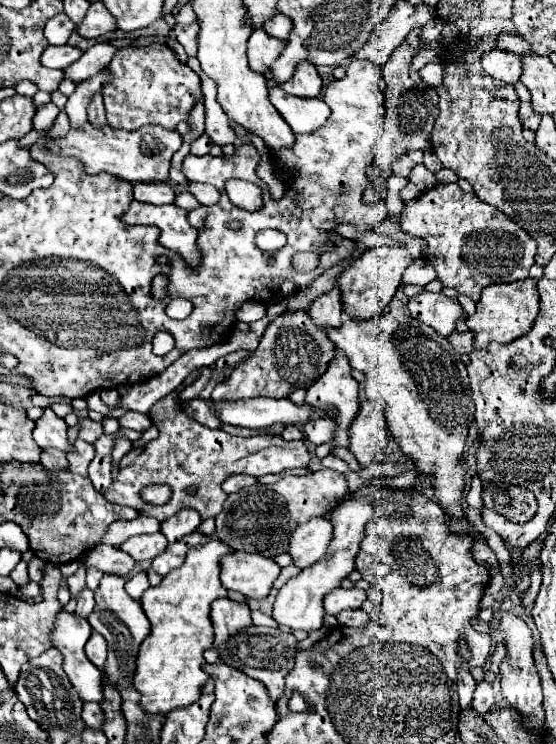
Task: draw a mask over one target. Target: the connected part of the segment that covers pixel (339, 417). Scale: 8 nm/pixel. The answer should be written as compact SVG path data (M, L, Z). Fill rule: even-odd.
M337 353L337 355L333 357L333 361L329 363L327 371L307 389L305 401L311 403L311 405L315 405L317 409L323 409L323 411L339 425L337 437L331 441L331 445L325 443L325 445L319 445L319 447L317 447L317 457L323 459L323 457L329 455L331 449L337 447L337 445L341 445L341 447L347 447L347 445L349 445L349 433L347 433L347 429L349 429L351 421L355 419L355 415L357 415L357 411L359 411L357 391L359 391L359 383L351 377L351 365L349 365L349 361L347 361L347 355L343 355L343 353Z

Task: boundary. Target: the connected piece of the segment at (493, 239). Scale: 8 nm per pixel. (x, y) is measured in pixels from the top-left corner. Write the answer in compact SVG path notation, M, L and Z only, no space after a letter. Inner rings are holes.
M453 183L453 185L437 185L429 189L427 193L419 195L415 201L407 203L403 213L401 213L401 227L405 233L421 237L427 247L425 247L425 257L437 271L437 279L445 285L455 289L459 295L471 297L475 303L481 297L481 291L487 285L495 283L513 283L529 277L529 269L535 263L535 249L537 243L529 237L525 229L521 229L515 221L511 221L505 213L499 209L479 201L475 193L463 193L463 189Z

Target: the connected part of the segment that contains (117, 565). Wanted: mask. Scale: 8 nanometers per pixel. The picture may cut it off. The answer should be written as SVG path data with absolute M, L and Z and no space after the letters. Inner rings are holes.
M103 543L103 545L97 545L95 549L87 551L83 565L97 567L103 573L119 573L121 577L127 577L133 571L135 561L127 553L123 553L121 549Z

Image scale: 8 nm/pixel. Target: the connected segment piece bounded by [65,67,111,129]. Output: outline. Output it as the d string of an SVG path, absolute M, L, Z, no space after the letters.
M103 67L93 77L87 77L77 83L75 93L69 97L65 105L65 111L71 119L73 129L81 129L87 125L87 107L91 103L91 95L99 93L107 85L107 81L111 81L111 69Z

